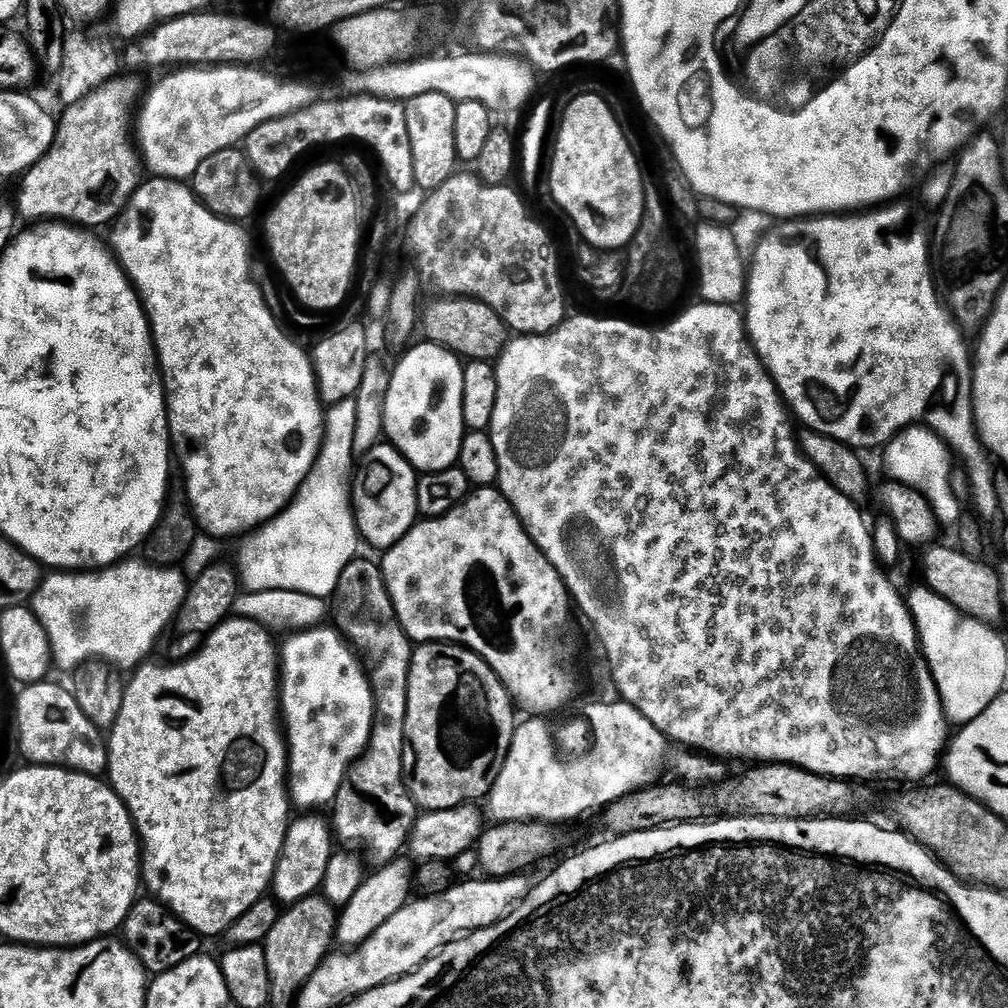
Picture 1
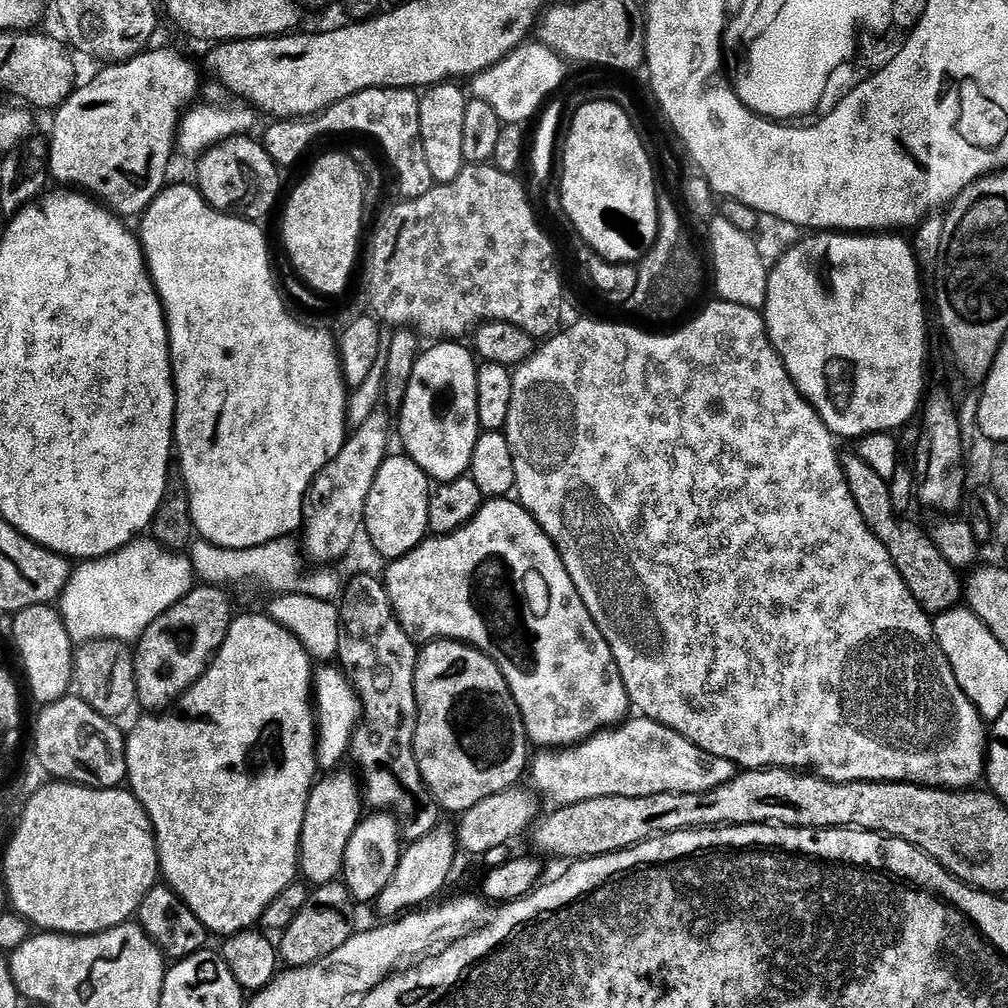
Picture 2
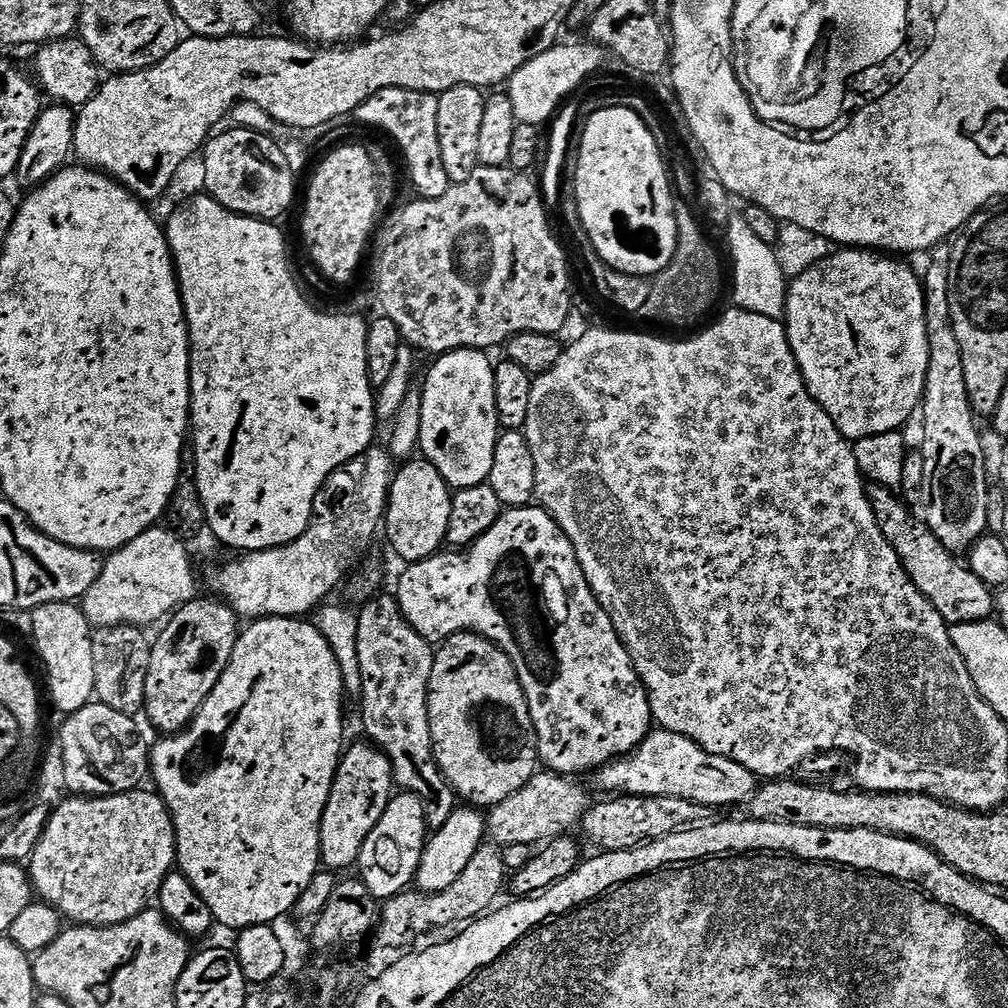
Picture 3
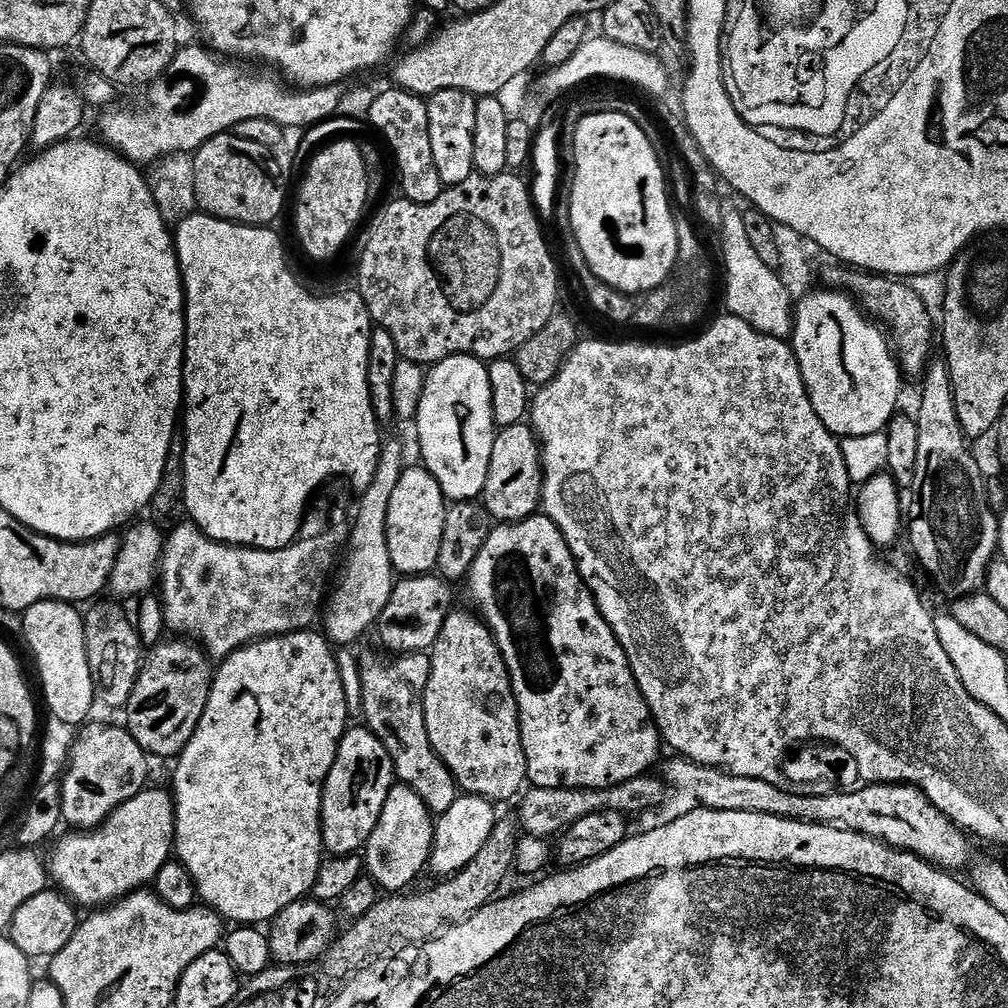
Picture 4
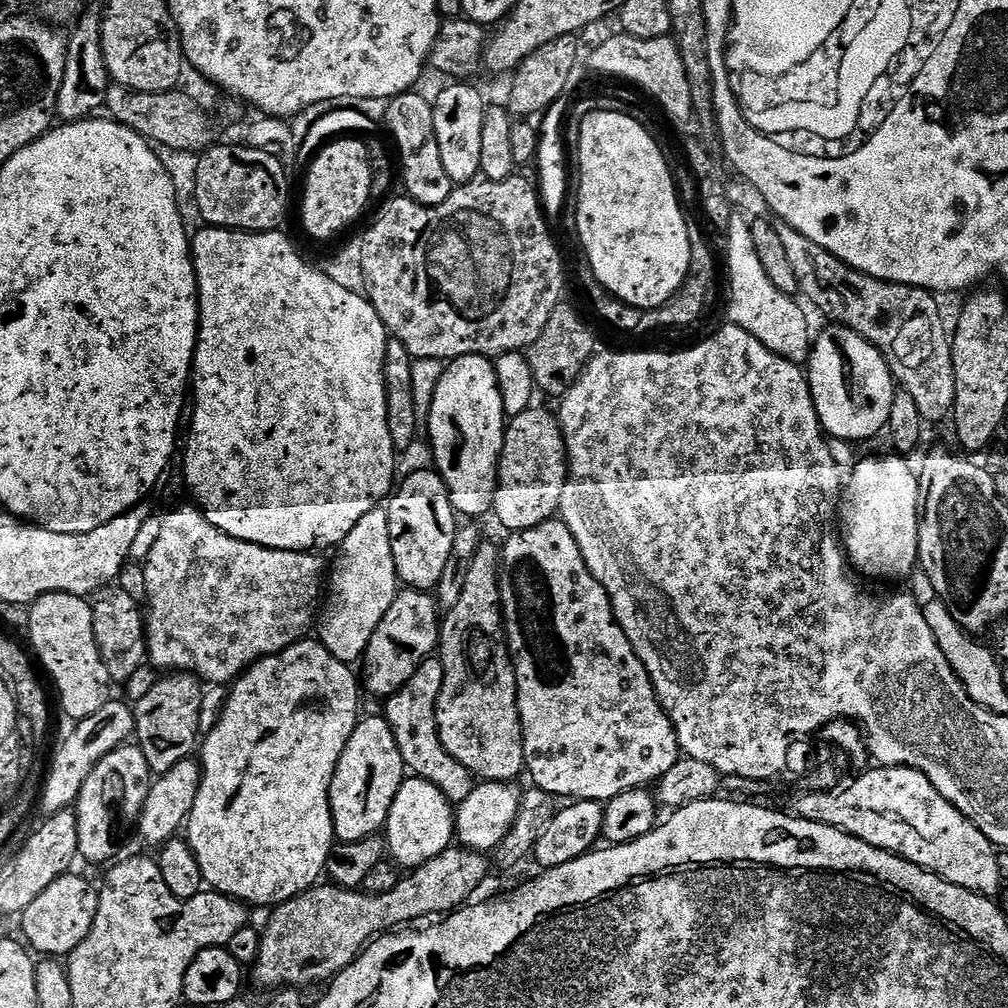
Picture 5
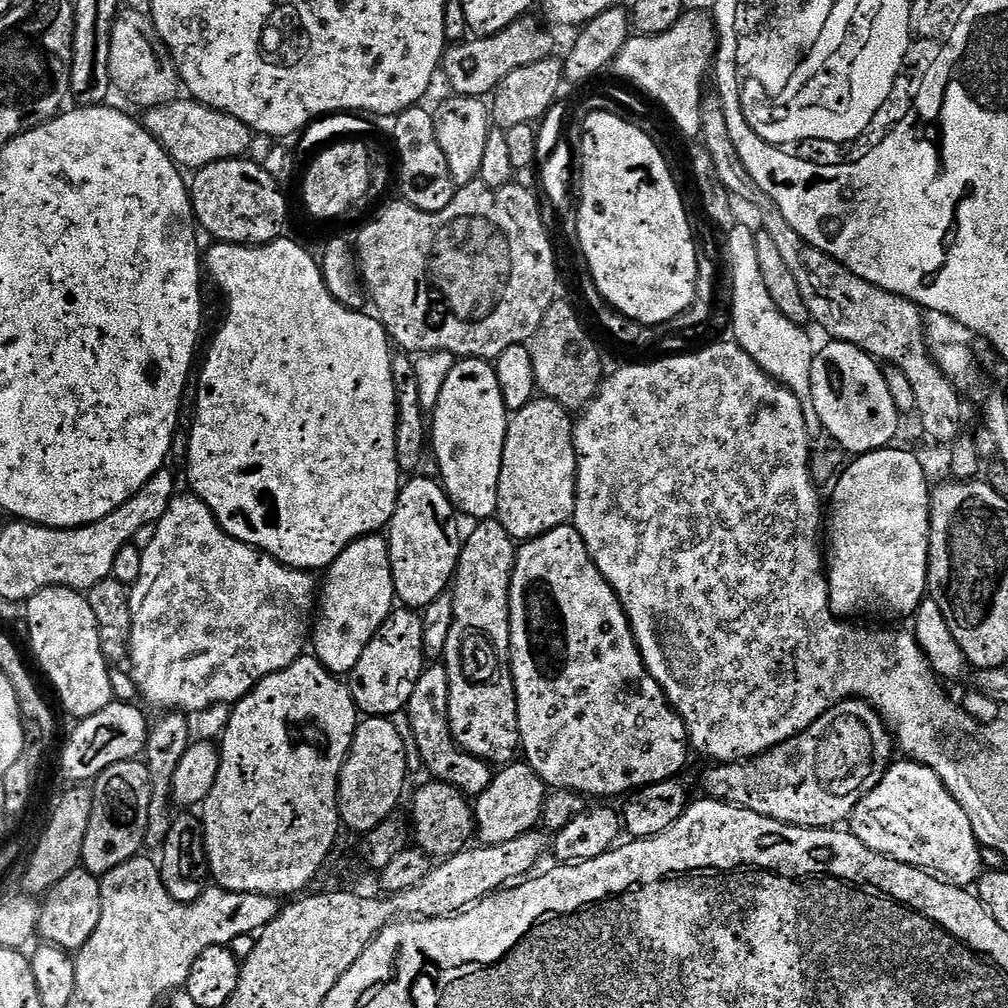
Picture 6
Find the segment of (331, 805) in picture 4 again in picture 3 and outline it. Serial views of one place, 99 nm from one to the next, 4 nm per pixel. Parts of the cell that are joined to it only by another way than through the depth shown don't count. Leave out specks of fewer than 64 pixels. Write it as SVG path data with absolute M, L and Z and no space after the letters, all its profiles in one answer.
M368 742L363 743L354 745L349 752L347 749L341 755L344 772L339 772L340 780L333 776L330 781L335 784L336 792L328 789L327 797L332 799L332 808L327 808L328 820L319 820L322 862L330 870L342 868L348 860L355 861L359 857L364 841L376 825L372 816L382 818L392 796L394 783L391 762L380 748Z

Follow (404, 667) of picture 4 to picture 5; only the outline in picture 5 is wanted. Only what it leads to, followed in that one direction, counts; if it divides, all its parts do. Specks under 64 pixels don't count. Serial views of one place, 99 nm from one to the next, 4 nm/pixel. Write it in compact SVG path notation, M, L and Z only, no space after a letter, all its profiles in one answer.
M439 657L424 658L417 665L407 685L387 697L382 715L391 727L395 741L398 742L399 753L402 754L405 769L415 779L428 781L438 787L442 794L457 806L466 800L476 782L473 775L441 746L436 722L436 704L440 698L444 678L430 676L426 672L430 664L434 664L438 668L438 672L444 672L444 664L441 663Z

